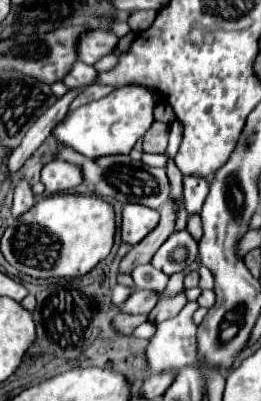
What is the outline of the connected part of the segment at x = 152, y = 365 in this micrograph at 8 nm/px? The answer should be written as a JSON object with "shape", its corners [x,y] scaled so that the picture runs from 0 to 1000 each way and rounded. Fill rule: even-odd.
{"shape":[[[732,751],[678,791],[602,805],[602,825],[571,845],[556,875],[563,920],[579,935],[678,925],[701,910],[755,905],[755,810],[739,805],[739,781],[755,776],[755,766],[762,761]]]}

